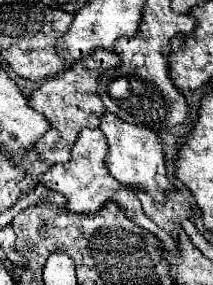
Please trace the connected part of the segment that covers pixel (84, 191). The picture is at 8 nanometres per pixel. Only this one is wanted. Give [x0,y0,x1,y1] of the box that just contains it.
[41,128,179,254]

